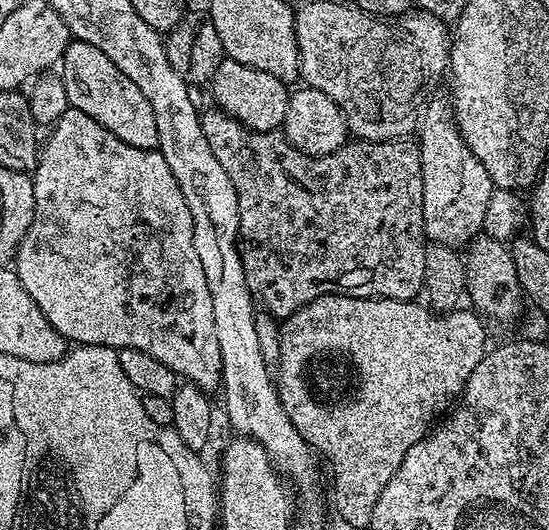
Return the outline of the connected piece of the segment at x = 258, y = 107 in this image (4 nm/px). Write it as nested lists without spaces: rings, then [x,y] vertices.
[[[224,58],[216,70],[208,88],[214,91],[213,103],[234,120],[239,120],[245,128],[257,132],[276,132],[281,129],[284,114],[288,114],[291,89],[280,78],[264,74],[264,70],[252,70],[240,62]]]

